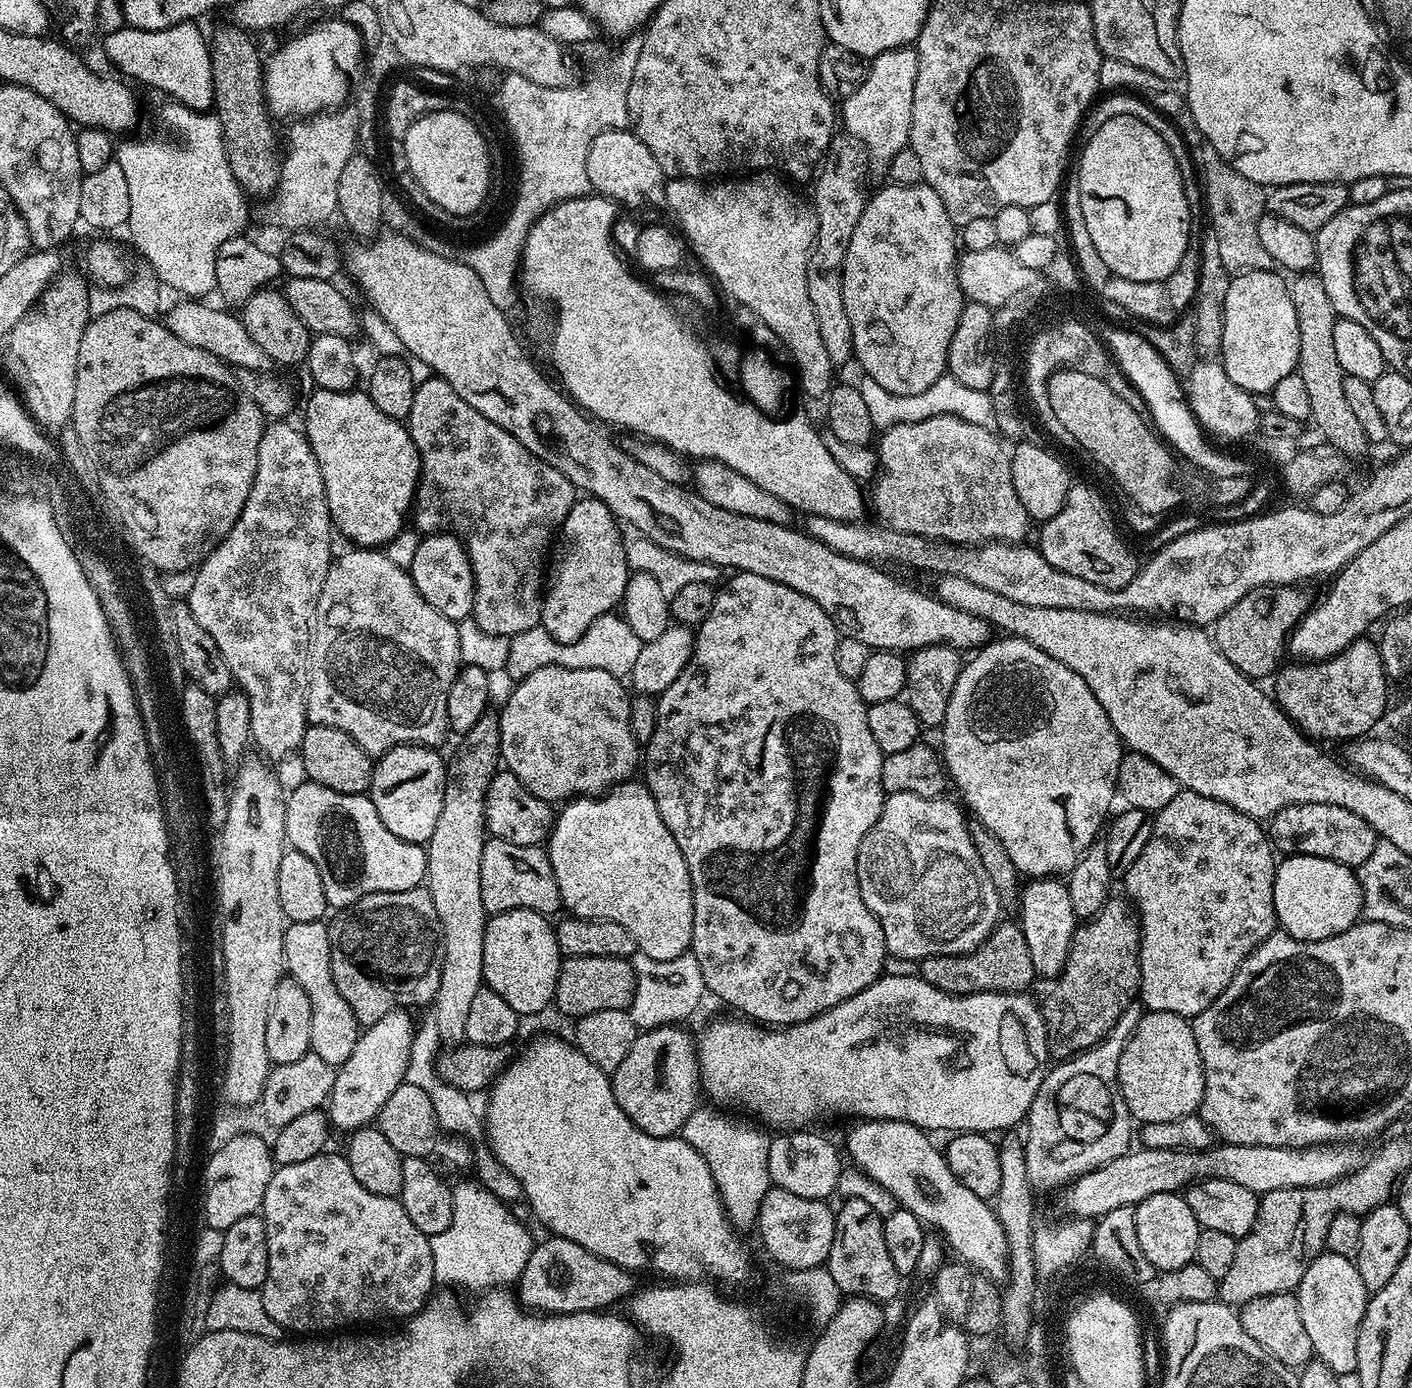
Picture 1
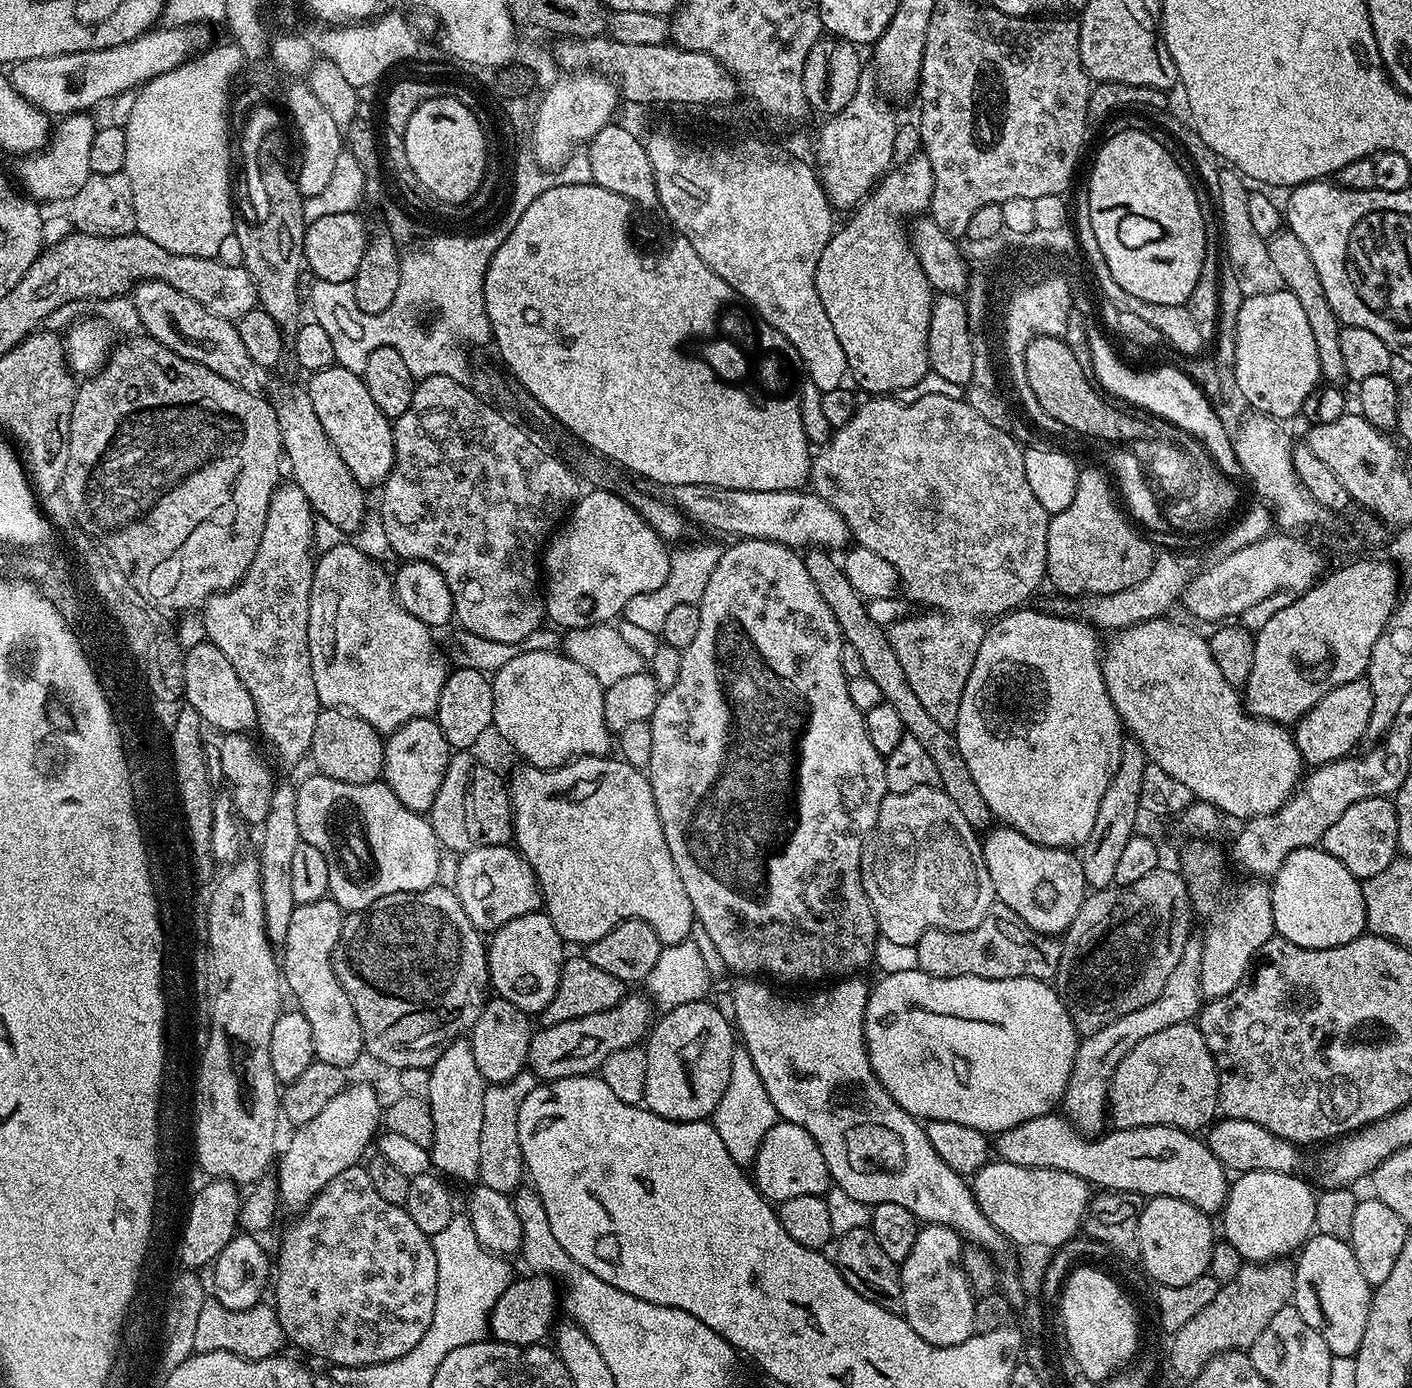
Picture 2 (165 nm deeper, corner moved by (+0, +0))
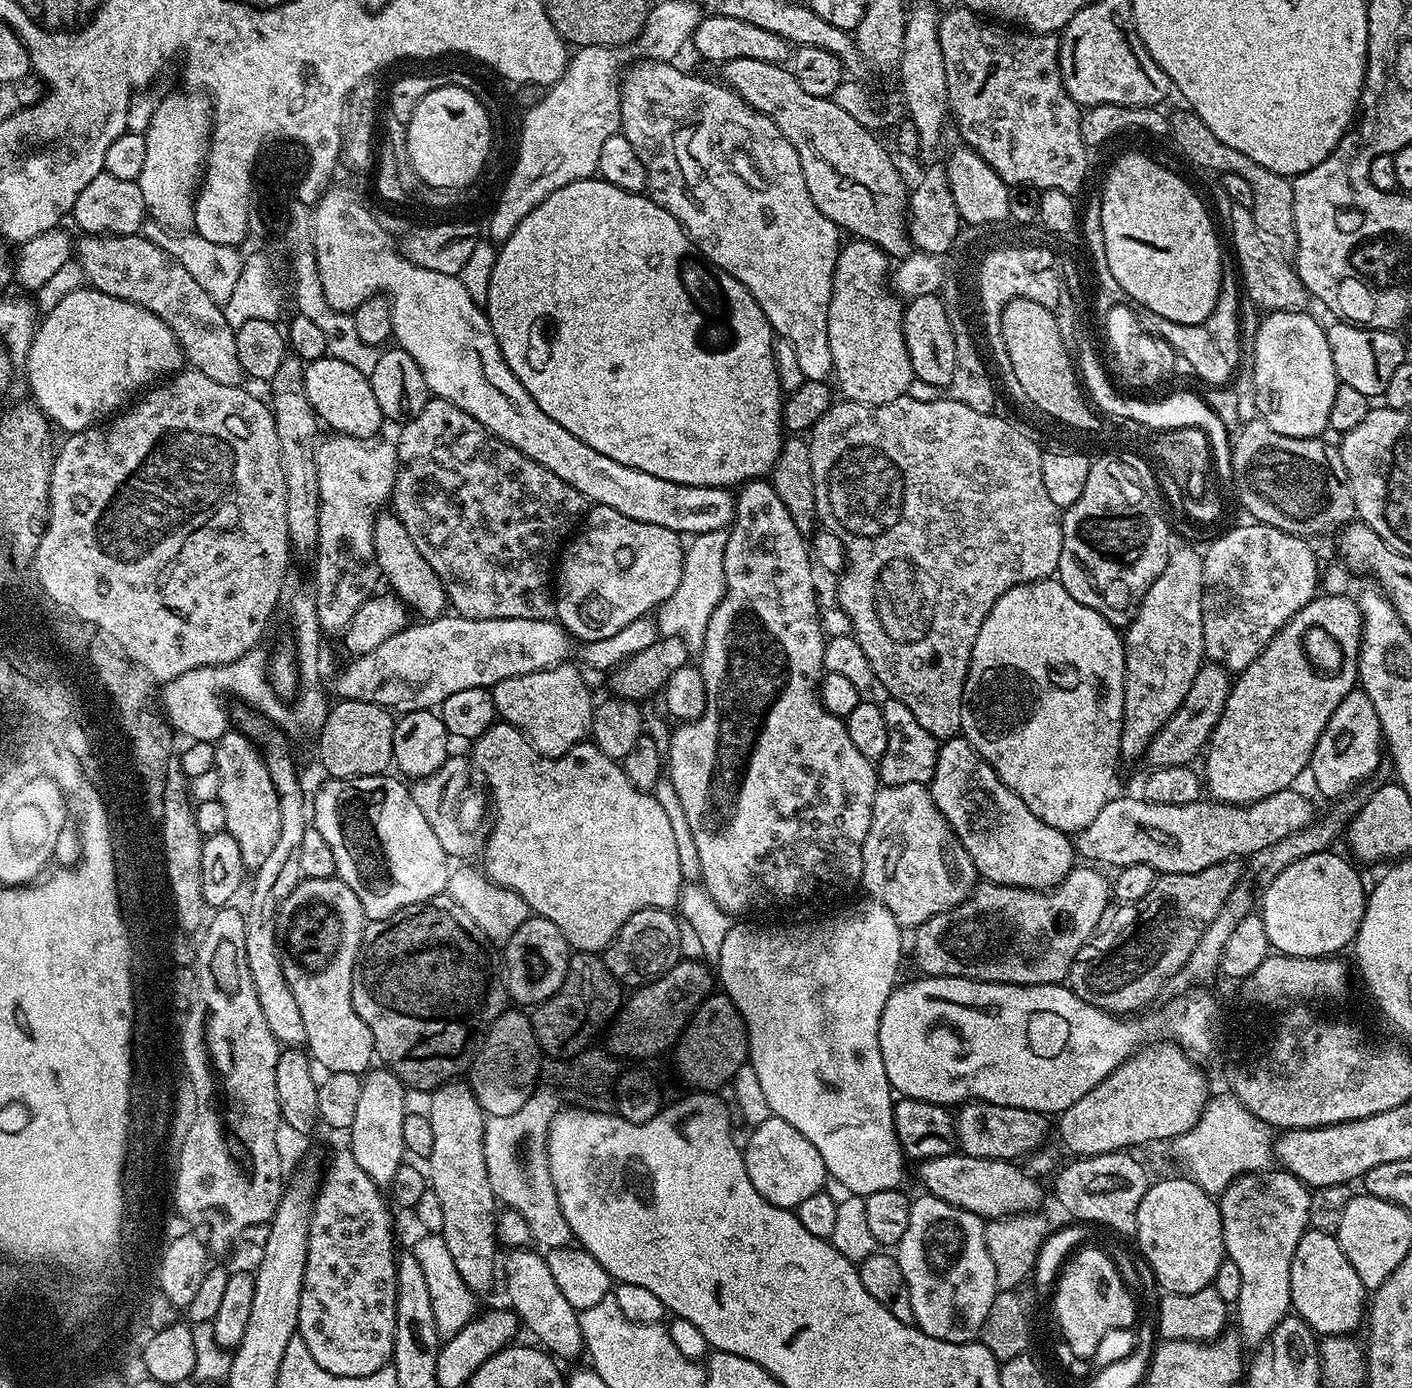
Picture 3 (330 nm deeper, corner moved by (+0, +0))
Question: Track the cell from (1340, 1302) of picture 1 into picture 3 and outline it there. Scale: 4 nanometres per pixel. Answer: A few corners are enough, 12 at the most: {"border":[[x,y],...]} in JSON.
{"border":[[1309,1230],[1294,1251],[1295,1315],[1321,1337],[1366,1316],[1366,1290],[1335,1235]]}

